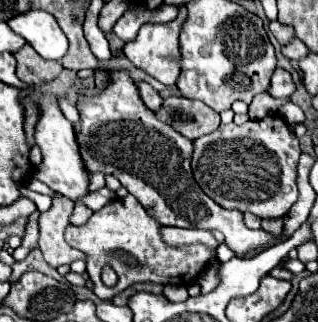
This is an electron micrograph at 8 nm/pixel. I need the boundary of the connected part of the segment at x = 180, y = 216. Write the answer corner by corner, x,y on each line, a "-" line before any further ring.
114,72
110,84
102,92
84,92
78,98
78,112
82,122
76,128
76,138
90,174
100,170
104,174
114,174
162,226
218,230
226,236
226,244
234,254
260,252
260,248
284,240
284,234
274,236
262,228
246,228
242,212
220,208
202,192
202,188
198,188
190,170
192,140
160,122
154,112
142,104
138,88
126,72

